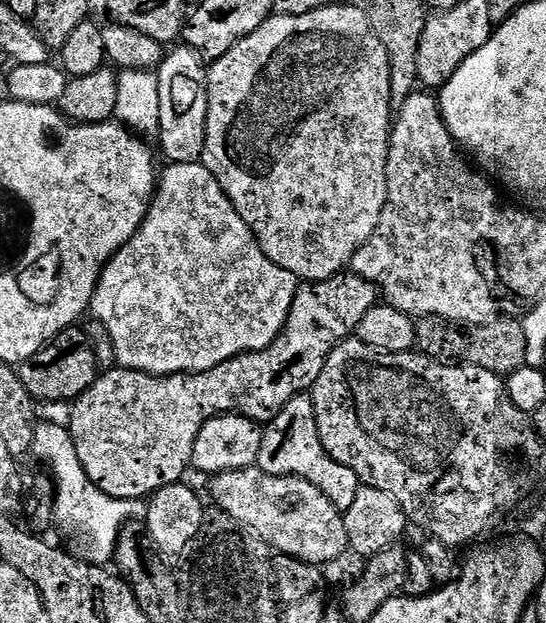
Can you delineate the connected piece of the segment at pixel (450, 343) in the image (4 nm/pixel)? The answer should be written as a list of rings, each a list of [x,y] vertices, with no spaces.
[[[425,315],[415,324],[415,341],[422,354],[436,359],[438,363],[480,367],[481,369],[489,369],[489,373],[497,373],[504,377],[512,375],[517,369],[525,366],[527,362],[525,329],[522,322],[515,317],[496,317],[488,323],[450,323],[449,320],[436,315]]]

